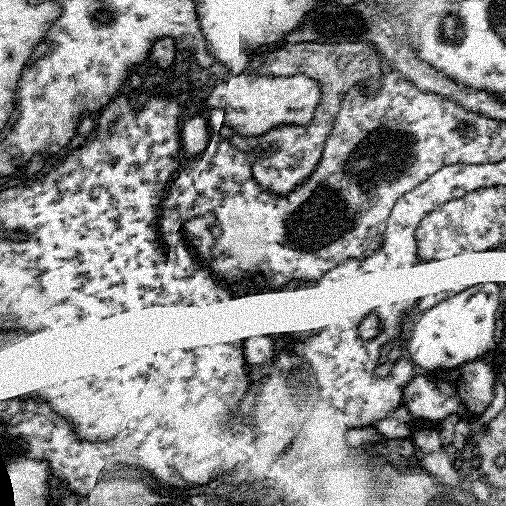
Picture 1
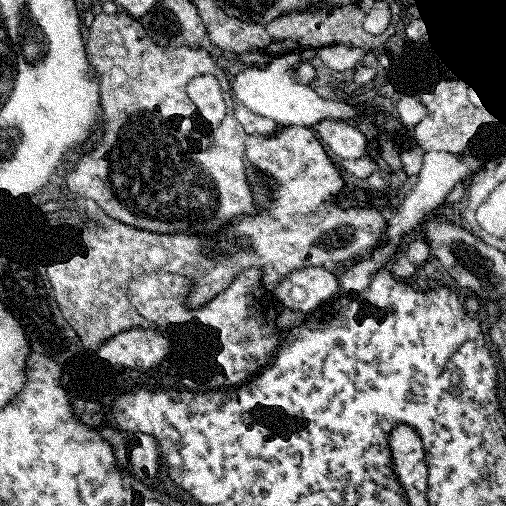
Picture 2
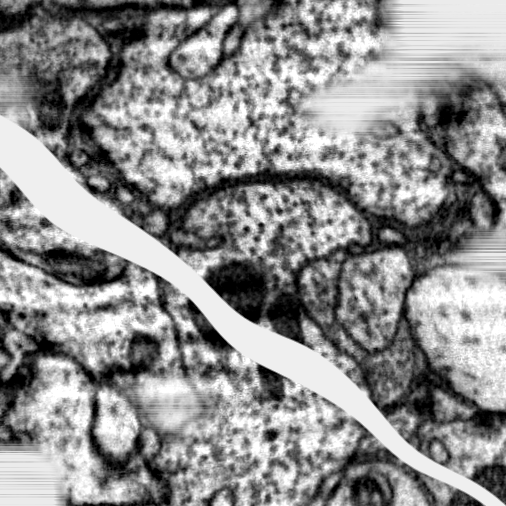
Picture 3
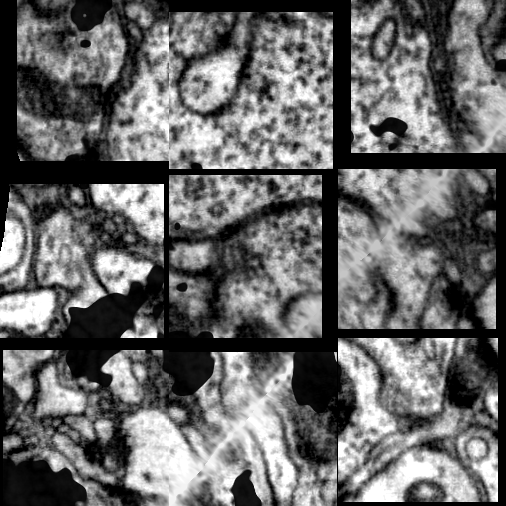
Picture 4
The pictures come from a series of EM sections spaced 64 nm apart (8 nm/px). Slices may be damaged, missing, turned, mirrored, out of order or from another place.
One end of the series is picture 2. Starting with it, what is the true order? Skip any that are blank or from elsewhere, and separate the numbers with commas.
2, 4, 1, 3

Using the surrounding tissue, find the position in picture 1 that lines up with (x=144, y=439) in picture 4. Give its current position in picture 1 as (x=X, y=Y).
(x=441, y=352)

